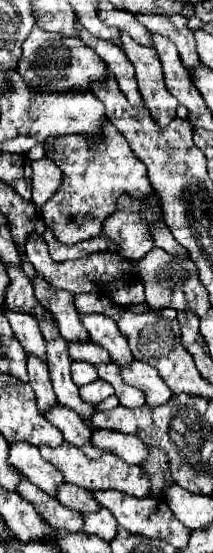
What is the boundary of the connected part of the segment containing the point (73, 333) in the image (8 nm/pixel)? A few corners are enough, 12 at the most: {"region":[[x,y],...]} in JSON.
{"region":[[34,283],[36,299],[54,315],[66,341],[86,341],[74,295],[44,285]]}

